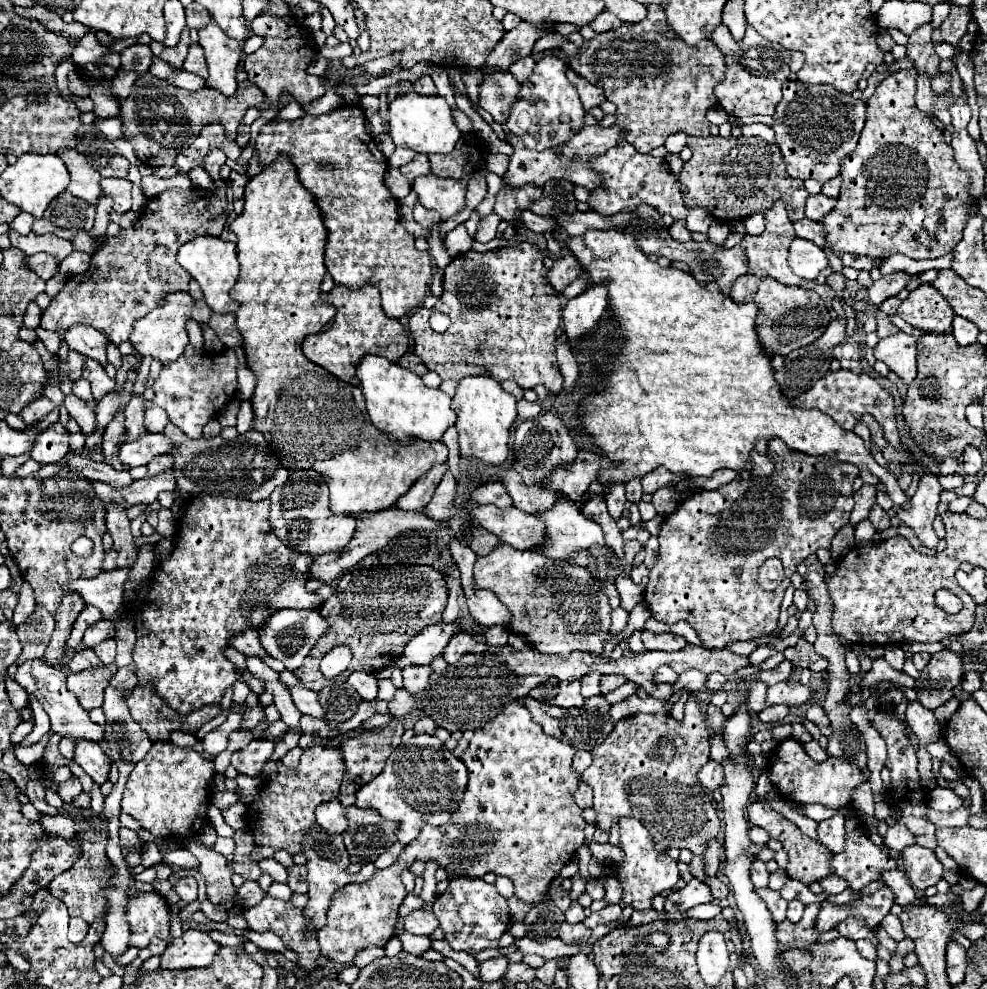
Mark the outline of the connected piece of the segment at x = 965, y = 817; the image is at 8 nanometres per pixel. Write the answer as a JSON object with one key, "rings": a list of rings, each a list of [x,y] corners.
{"rings":[[[959,807],[951,813],[937,813],[933,809],[927,811],[927,819],[937,827],[965,827],[969,821],[969,807]]]}

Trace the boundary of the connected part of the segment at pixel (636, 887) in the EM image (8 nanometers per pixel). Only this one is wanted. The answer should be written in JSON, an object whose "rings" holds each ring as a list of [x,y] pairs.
{"rings":[[[621,819],[621,839],[619,847],[625,851],[625,861],[617,869],[617,877],[623,887],[623,901],[627,905],[633,905],[635,909],[649,909],[651,899],[665,891],[673,889],[675,883],[679,881],[679,871],[677,871],[677,861],[671,859],[667,853],[659,853],[653,845],[653,839],[649,831],[641,825],[637,819]]]}

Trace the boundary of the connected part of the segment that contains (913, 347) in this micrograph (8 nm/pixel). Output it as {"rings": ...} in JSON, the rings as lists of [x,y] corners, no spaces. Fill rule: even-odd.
{"rings":[[[897,333],[881,339],[875,347],[875,357],[883,361],[903,383],[911,383],[917,375],[917,339],[907,333]]]}

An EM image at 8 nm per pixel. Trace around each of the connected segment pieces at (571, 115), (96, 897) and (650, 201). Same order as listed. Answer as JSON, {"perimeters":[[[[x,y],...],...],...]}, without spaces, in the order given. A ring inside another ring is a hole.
{"perimeters":[[[[545,53],[537,61],[531,77],[521,83],[519,95],[511,103],[511,113],[505,125],[515,137],[523,141],[527,149],[537,149],[537,151],[553,149],[555,145],[563,145],[565,141],[575,137],[575,133],[579,133],[585,127],[583,103],[579,101],[575,87],[569,85],[565,69],[567,65],[559,57]]],[[[99,829],[81,831],[79,833],[79,839],[83,841],[83,845],[81,845],[83,853],[81,853],[79,861],[69,871],[57,875],[51,881],[49,891],[67,905],[71,917],[81,917],[87,923],[93,923],[97,915],[107,913],[107,899],[103,895],[103,889],[109,883],[109,877],[113,875],[113,865],[107,863],[107,853],[105,853],[105,847],[107,847],[107,831],[99,831]]],[[[625,139],[619,141],[613,149],[609,149],[603,157],[597,157],[595,161],[591,161],[591,167],[603,175],[605,187],[591,191],[589,205],[591,209],[603,215],[631,211],[631,209],[637,209],[639,205],[653,205],[659,213],[673,215],[673,219],[685,219],[689,213],[687,207],[683,205],[683,195],[665,159],[641,155]]]]}

